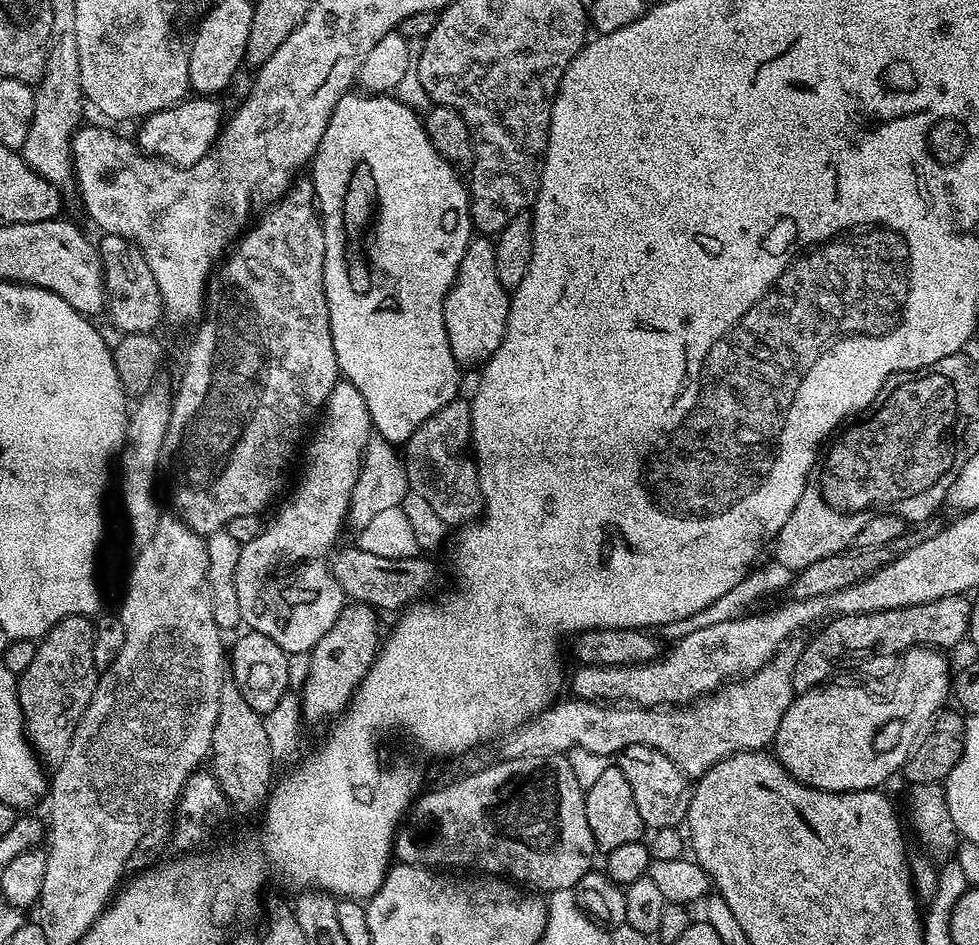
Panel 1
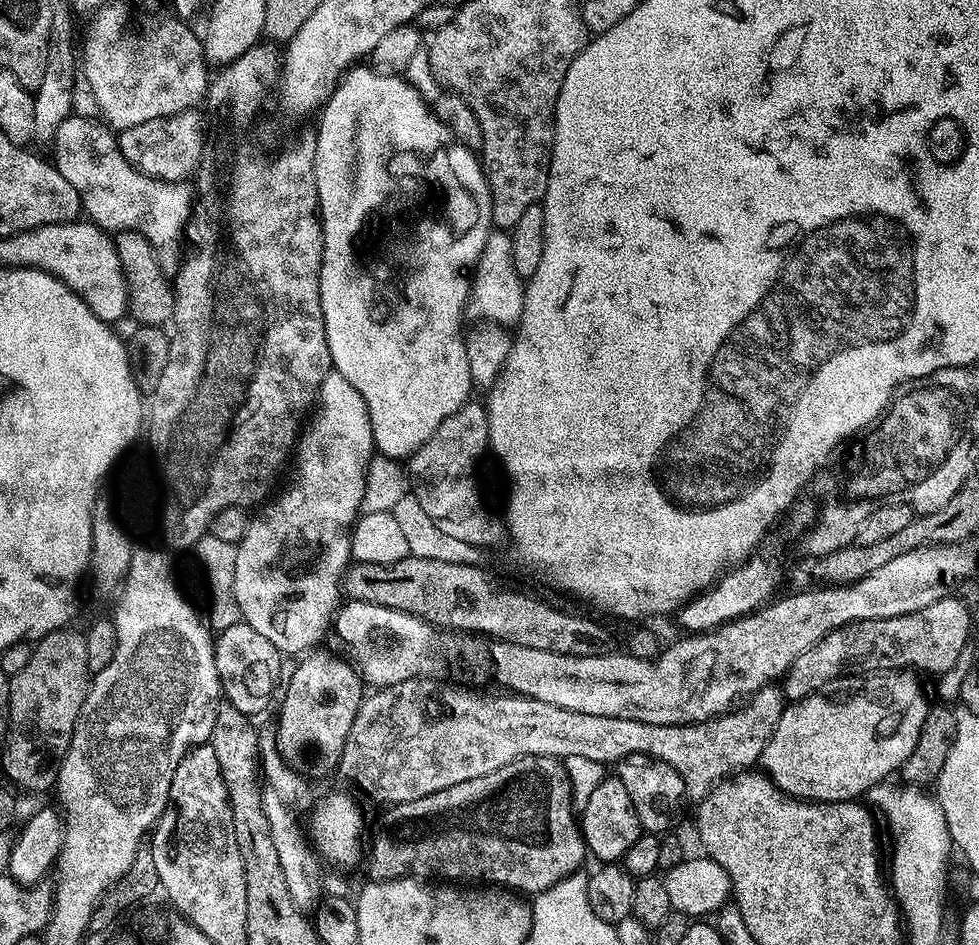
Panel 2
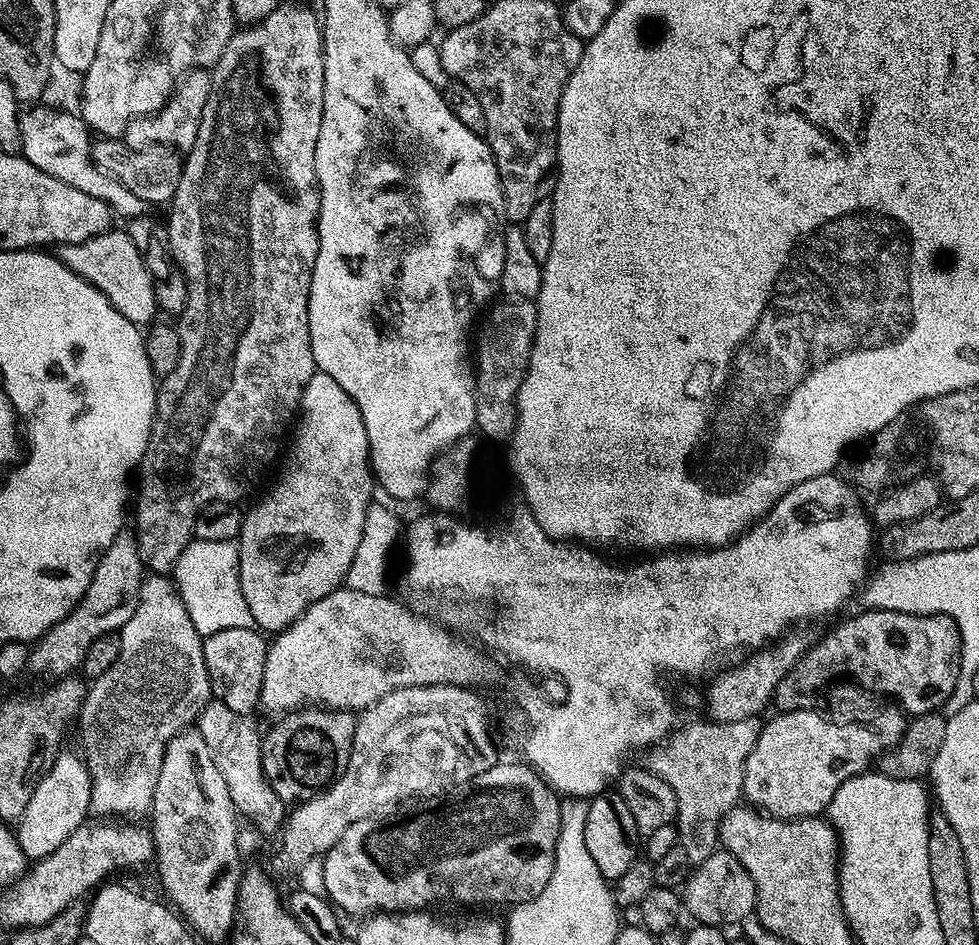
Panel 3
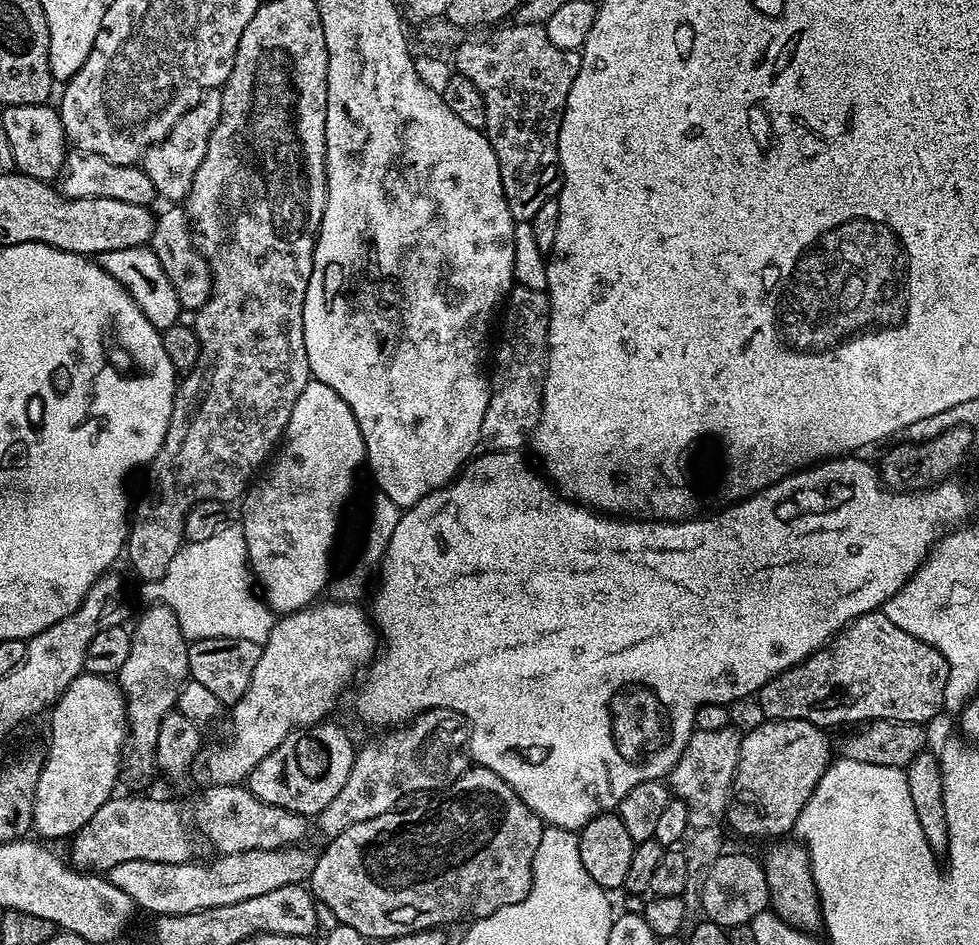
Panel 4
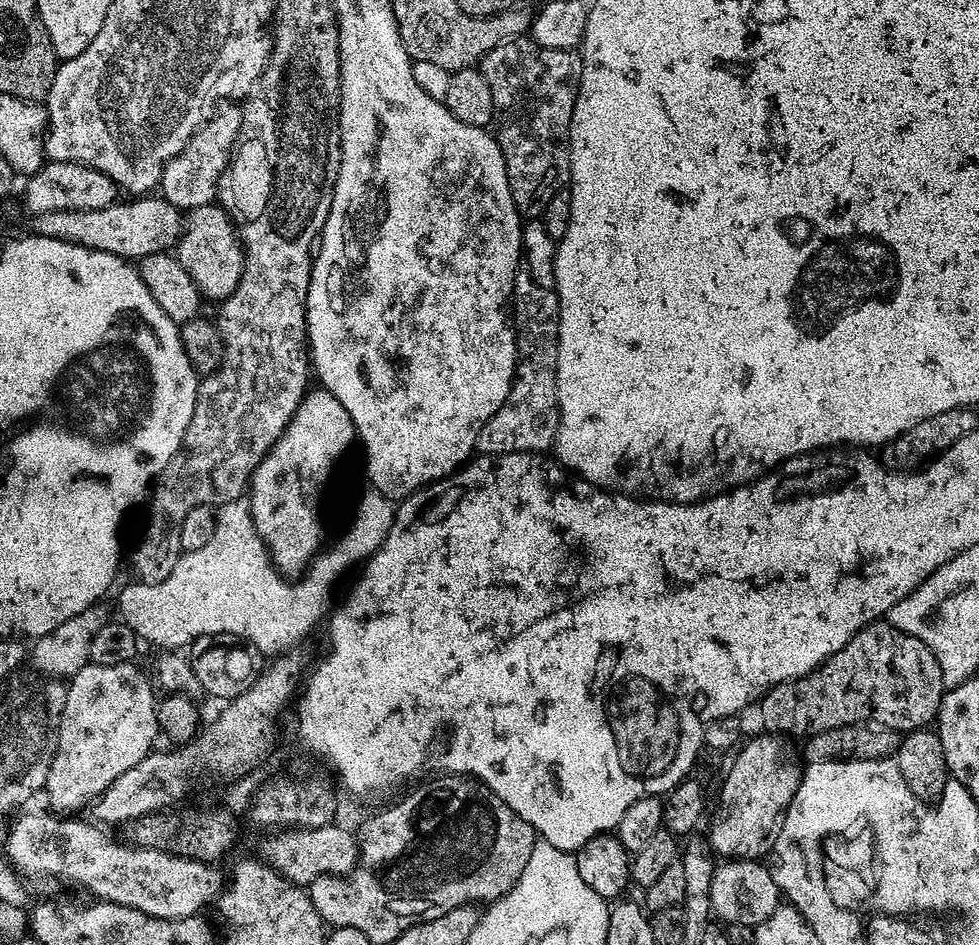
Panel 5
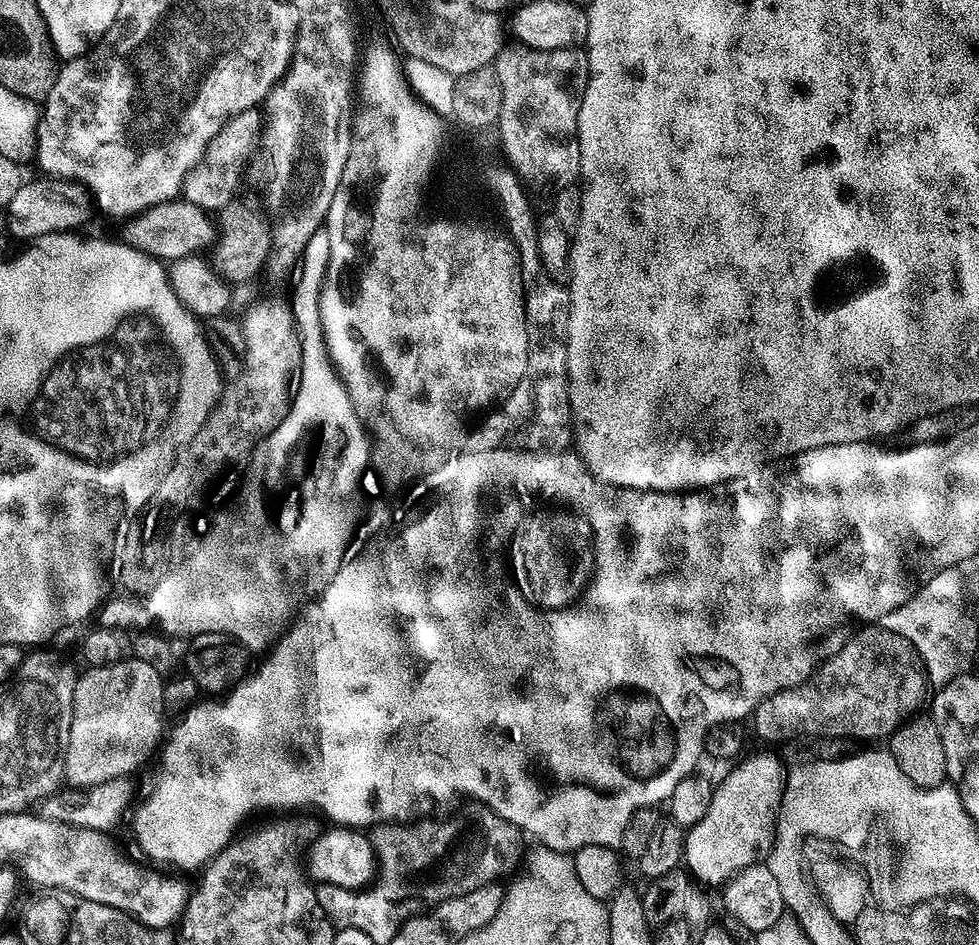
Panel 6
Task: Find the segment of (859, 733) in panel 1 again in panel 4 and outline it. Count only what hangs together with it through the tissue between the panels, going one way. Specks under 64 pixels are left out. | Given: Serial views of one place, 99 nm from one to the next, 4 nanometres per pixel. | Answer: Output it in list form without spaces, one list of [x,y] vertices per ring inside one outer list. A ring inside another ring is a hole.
[[[764,720],[740,738],[740,757],[733,793],[752,808],[729,807],[726,824],[740,836],[784,838],[796,826],[804,803],[814,794],[816,783],[834,760],[829,733],[805,720]]]

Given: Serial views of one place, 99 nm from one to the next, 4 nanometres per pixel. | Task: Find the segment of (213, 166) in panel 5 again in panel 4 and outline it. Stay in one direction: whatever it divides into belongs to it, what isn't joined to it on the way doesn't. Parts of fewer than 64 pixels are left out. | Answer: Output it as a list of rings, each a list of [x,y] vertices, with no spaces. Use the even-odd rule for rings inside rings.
[[[209,90],[174,126],[174,130],[164,140],[152,144],[144,151],[142,161],[143,175],[154,182],[157,197],[165,196],[168,202],[187,201],[190,186],[194,182],[194,174],[198,166],[202,166],[202,158],[206,158],[206,146],[210,142],[210,134],[214,126],[218,126],[218,118],[222,114],[222,98],[220,92]]]

